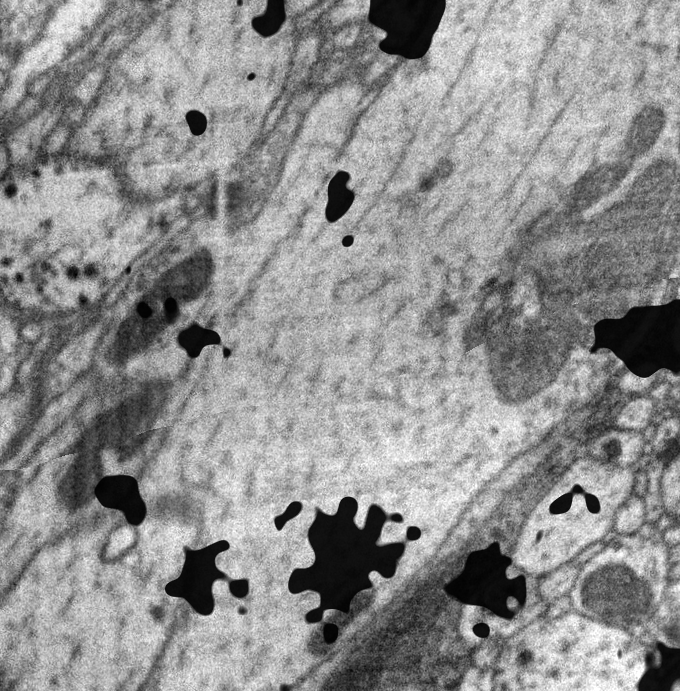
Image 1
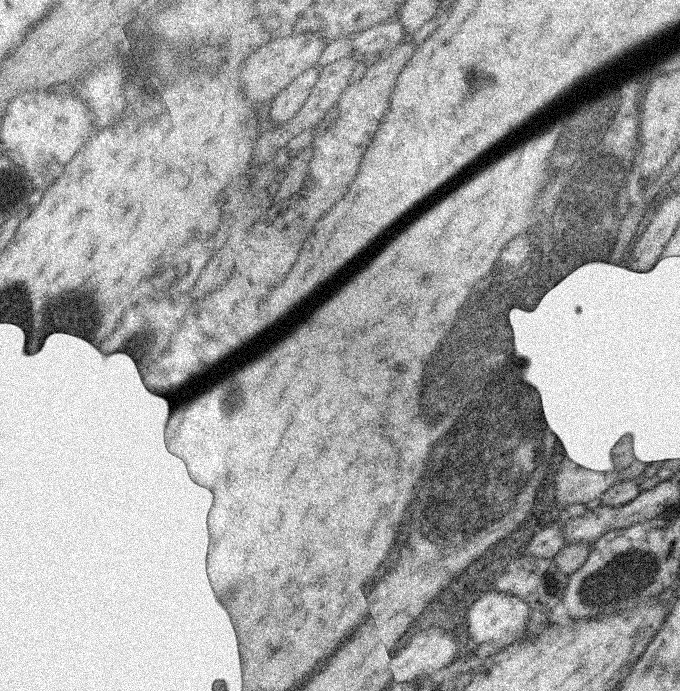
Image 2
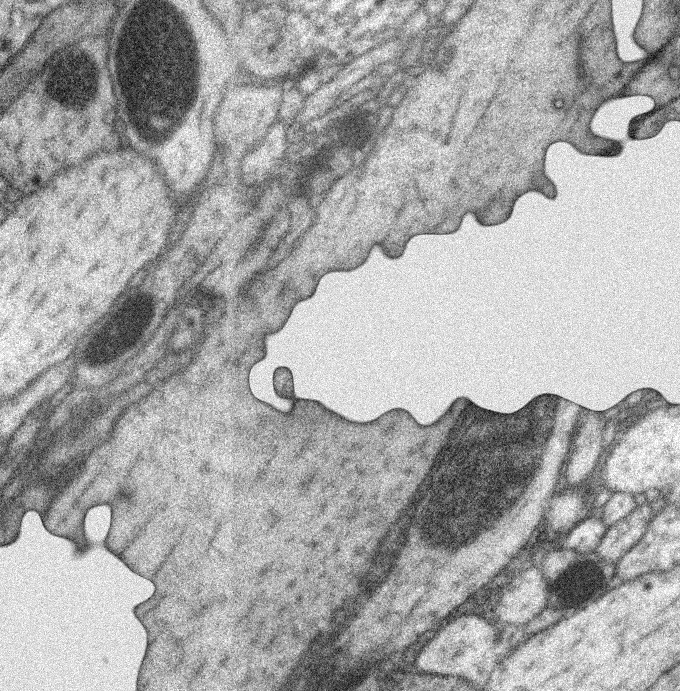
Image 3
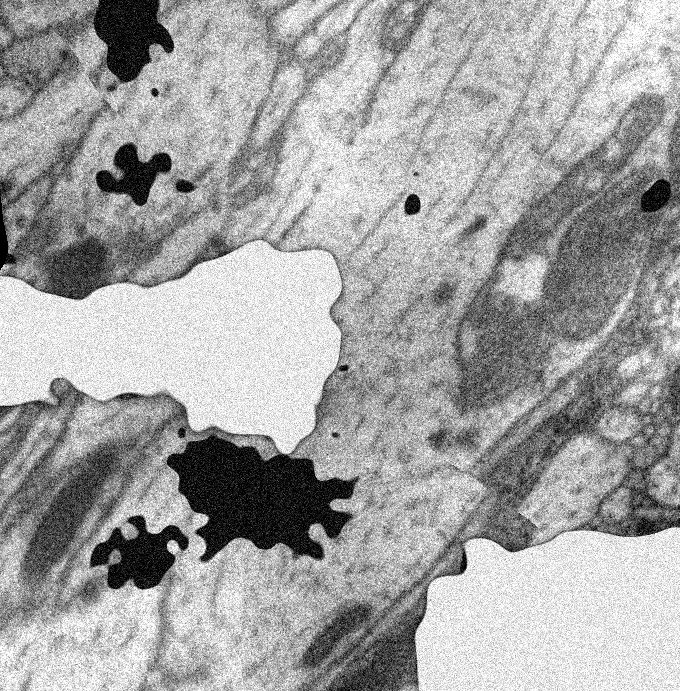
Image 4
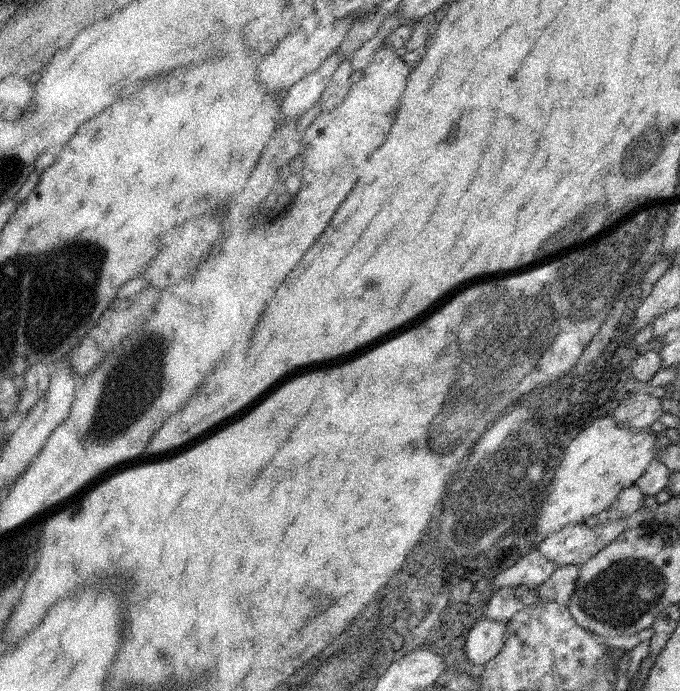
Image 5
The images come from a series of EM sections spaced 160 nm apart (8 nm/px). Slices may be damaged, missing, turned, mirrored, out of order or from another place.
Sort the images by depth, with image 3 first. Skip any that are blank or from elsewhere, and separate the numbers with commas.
3, 2, 5, 4, 1

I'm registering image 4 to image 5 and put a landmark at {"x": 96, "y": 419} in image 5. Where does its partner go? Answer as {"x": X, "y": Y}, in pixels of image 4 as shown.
{"x": 98, "y": 411}

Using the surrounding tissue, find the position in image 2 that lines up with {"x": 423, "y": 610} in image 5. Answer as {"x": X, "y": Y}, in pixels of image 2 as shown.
{"x": 419, "y": 603}

